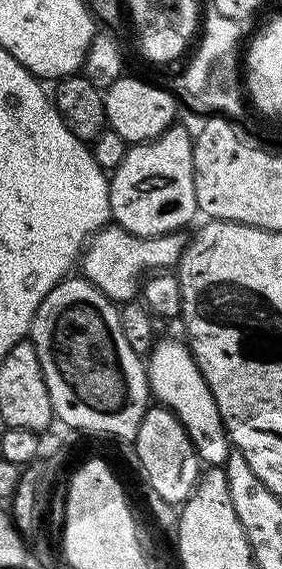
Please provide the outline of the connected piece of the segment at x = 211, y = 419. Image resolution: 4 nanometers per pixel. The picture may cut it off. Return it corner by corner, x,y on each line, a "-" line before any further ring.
176,341
155,342
155,346
146,357
148,371
148,388
151,396
156,397
161,406
171,409
179,421
184,424
186,435
196,448
196,454
201,462
208,467
220,467
227,461
230,452
228,432
224,430
224,424
218,411
218,403
214,403
214,395
206,383
206,379
200,374
187,344

